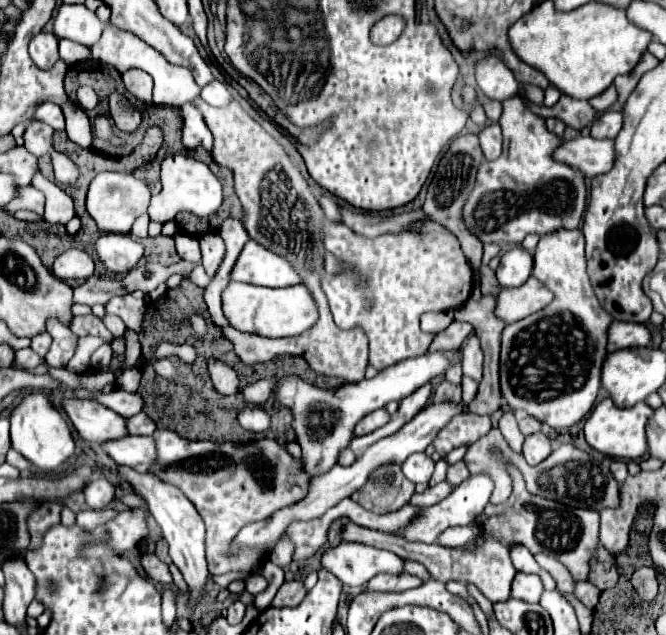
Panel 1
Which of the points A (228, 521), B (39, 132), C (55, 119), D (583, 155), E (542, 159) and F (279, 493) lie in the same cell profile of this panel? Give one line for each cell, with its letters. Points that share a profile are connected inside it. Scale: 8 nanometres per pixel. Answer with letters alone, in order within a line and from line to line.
A F
B
C
D
E

